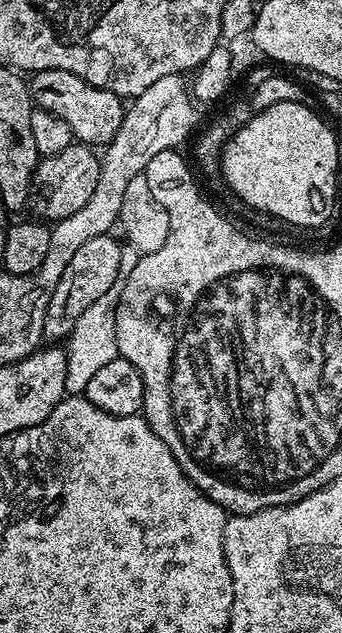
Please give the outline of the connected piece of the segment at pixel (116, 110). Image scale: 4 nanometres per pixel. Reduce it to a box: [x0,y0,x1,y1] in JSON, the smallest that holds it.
[30,69,126,149]

